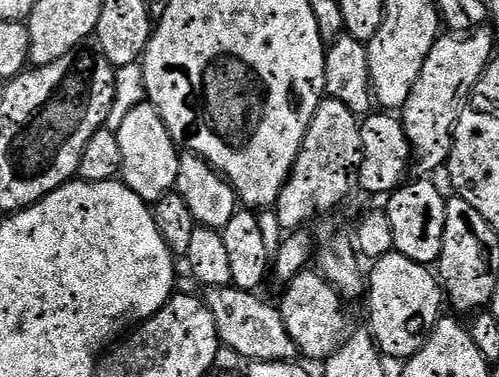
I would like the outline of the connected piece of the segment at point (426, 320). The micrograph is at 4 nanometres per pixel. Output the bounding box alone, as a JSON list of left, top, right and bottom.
[367,253,443,361]

